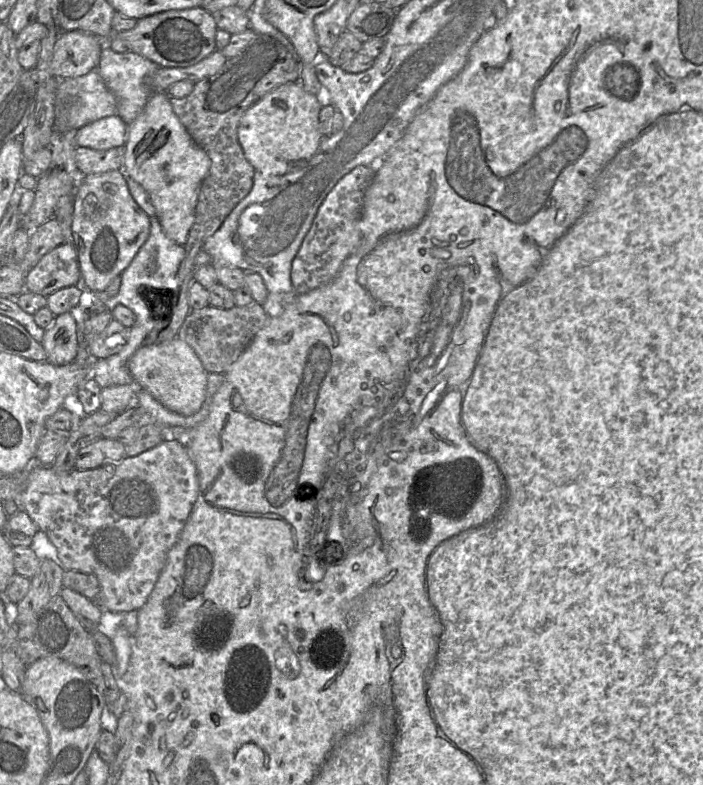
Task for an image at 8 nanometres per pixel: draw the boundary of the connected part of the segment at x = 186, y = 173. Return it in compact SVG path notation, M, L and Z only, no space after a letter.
M155 91L139 116L128 124L123 171L137 181L148 193L156 209L156 217L168 238L179 245L187 242L189 231L195 221L198 195L204 178L211 166L211 159L190 136L185 126L174 113L170 96L164 91Z

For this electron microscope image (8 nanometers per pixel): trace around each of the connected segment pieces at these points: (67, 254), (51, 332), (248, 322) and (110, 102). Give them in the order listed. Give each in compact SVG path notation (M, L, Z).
M64 242L46 253L26 276L24 291L47 297L53 292L68 286L81 284L77 249L72 242Z
M71 311L55 316L50 327L44 329L41 341L47 362L65 365L74 361L77 355L77 324Z
M253 301L246 306L221 309L208 305L191 309L177 337L185 341L197 354L208 373L225 373L241 356L256 334L267 324L269 316L263 307Z
M97 69L82 76L60 79L55 118L60 106L67 108L68 129L79 129L99 119L117 115L115 97Z

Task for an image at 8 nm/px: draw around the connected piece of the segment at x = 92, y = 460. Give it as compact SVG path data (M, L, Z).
M99 437L80 448L75 458L75 469L88 470L126 457L125 445L117 439Z

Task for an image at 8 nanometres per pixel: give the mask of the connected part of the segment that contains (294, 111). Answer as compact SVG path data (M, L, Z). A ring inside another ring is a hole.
M289 82L268 92L242 116L238 140L246 159L264 174L284 175L309 163L323 138L319 128L321 104L300 83Z

